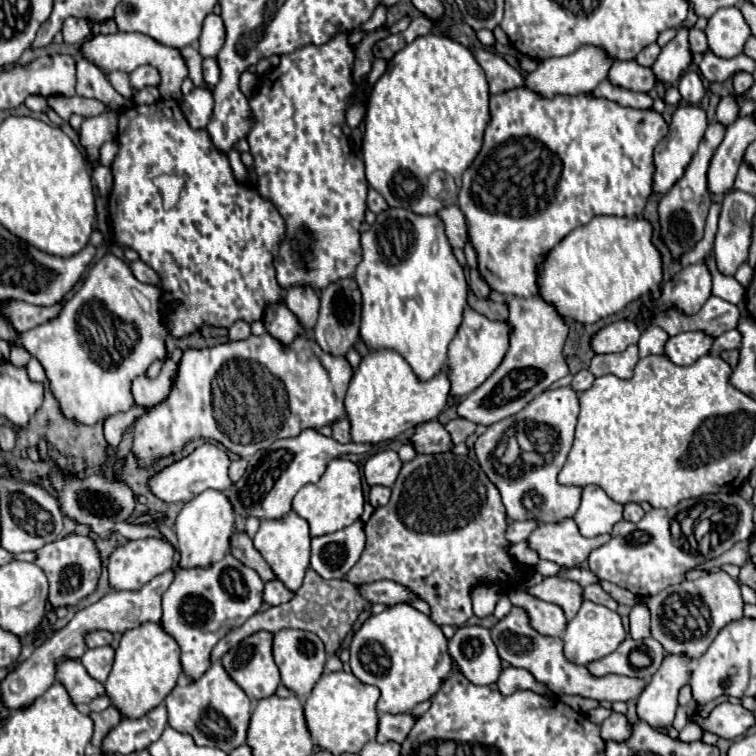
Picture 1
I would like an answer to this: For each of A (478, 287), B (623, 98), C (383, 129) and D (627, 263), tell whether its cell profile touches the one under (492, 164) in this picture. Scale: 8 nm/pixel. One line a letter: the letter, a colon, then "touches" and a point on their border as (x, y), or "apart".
A: touches (484, 279)
B: touches (619, 103)
C: touches (481, 141)
D: touches (569, 233)

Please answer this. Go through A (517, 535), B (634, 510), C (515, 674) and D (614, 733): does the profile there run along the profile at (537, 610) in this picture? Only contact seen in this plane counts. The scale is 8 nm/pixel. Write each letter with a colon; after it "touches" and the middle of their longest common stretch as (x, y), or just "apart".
A: apart
B: apart
C: apart
D: apart

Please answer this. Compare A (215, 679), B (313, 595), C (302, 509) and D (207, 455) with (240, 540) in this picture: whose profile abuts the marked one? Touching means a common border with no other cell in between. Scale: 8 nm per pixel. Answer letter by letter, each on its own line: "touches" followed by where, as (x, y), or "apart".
A: apart
B: apart
C: apart
D: apart

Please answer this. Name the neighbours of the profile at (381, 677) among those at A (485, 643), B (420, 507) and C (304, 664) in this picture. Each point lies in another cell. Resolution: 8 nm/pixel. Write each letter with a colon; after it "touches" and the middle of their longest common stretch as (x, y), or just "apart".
A: touches (448, 651)
B: touches (434, 622)
C: apart

